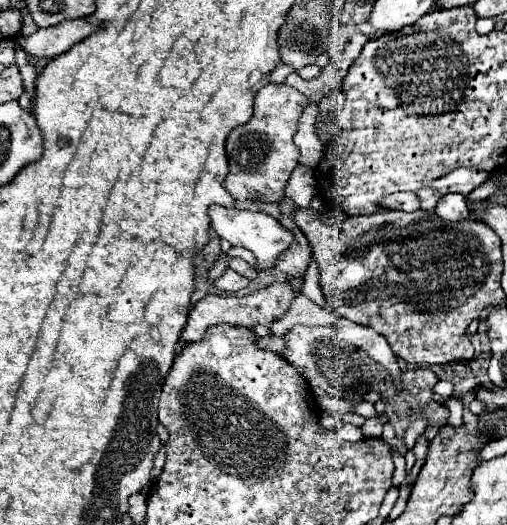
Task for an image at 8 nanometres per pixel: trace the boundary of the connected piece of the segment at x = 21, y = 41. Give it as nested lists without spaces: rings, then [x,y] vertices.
[[[83,18],[61,22],[53,28],[39,28],[29,36],[19,36],[17,44],[33,58],[55,58],[67,52],[73,44],[85,40],[97,26],[89,24]]]

